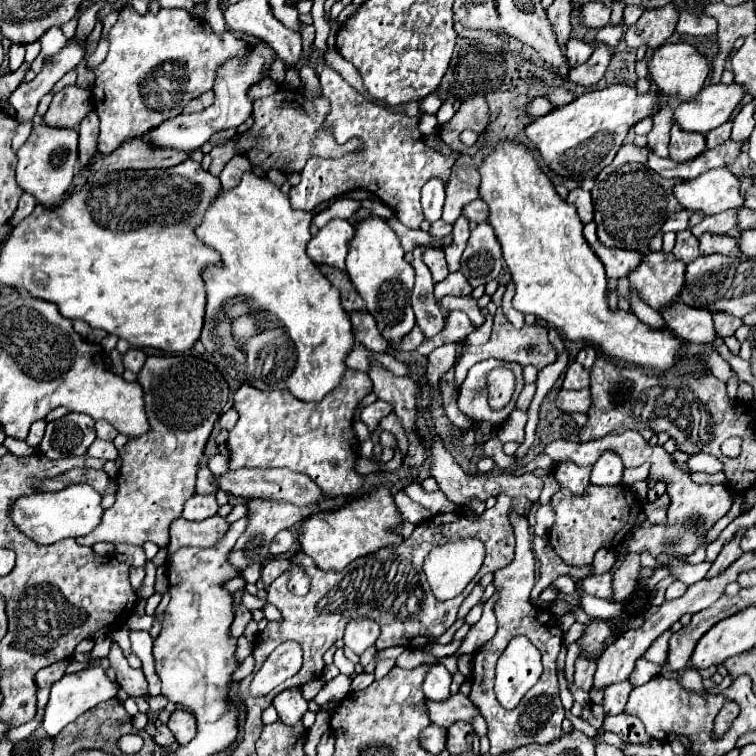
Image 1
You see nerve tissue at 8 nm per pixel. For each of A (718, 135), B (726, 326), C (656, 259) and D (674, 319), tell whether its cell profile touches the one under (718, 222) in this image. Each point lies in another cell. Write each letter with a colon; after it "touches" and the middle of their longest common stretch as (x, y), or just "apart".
A: apart
B: apart
C: apart
D: apart

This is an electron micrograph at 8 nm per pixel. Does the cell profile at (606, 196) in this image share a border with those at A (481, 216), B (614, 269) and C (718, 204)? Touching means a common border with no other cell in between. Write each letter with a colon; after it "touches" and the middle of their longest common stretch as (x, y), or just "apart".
A: apart
B: touches (619, 248)
C: touches (675, 195)

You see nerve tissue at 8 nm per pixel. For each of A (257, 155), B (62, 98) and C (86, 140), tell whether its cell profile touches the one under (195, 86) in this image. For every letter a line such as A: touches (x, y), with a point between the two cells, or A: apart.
A: apart
B: touches (92, 99)
C: touches (98, 130)

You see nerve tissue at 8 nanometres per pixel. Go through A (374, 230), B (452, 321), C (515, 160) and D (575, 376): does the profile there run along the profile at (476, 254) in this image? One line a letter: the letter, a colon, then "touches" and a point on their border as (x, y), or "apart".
A: apart
B: apart
C: touches (499, 244)
D: apart

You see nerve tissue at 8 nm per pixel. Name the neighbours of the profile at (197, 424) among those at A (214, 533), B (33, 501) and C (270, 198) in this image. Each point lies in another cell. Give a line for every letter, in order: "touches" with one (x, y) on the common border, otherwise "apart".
A: touches (168, 529)
B: touches (93, 529)
C: touches (217, 367)

